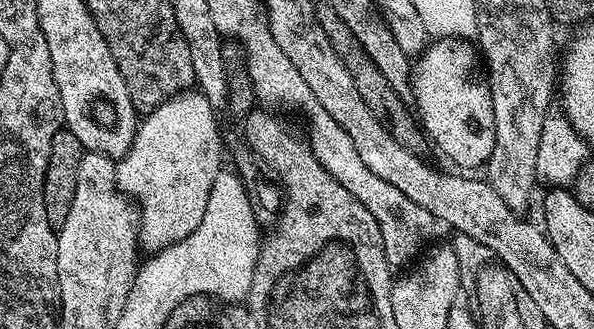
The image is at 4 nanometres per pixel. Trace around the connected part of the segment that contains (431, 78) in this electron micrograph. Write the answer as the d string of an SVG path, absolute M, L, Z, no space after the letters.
M435 39L428 42L422 55L413 63L413 89L415 85L415 105L418 122L428 140L448 159L456 163L456 168L482 168L493 153L495 126L493 125L493 105L491 91L488 89L484 76L475 66L480 66L481 55L474 42L465 39Z

